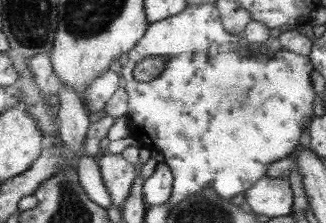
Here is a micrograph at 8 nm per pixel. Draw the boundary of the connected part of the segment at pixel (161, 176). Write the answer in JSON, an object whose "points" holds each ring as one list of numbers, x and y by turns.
{"points":[[157,163,153,174,147,178,144,186,145,200,149,207,162,207,170,202,174,194,175,176,170,166]]}

